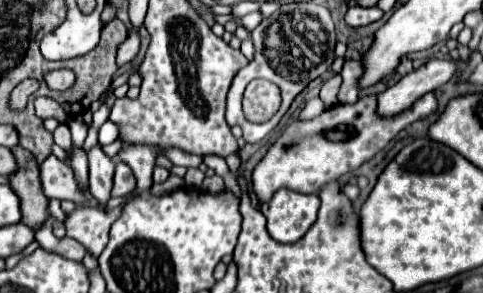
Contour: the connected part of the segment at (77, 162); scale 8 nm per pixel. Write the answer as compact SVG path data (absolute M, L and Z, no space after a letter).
M76 149L70 165L74 167L74 175L78 175L78 185L86 189L88 187L88 159L86 159L86 153L82 149Z

